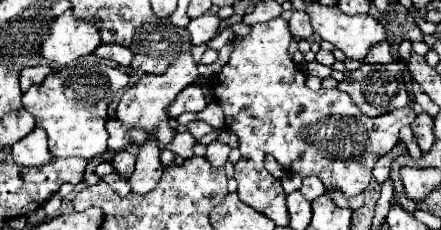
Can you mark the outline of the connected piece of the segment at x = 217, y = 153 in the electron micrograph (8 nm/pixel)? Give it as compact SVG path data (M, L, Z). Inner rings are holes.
M214 140L214 142L210 142L210 144L206 146L206 158L208 158L208 162L210 162L214 168L222 168L222 166L226 164L228 152L230 152L230 146L228 146L228 144L222 144L222 142L218 142L218 140Z

